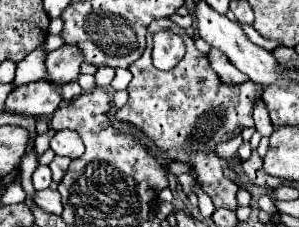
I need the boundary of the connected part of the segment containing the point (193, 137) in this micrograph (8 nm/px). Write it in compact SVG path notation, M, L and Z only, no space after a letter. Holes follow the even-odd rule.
M170 17L156 19L148 25L146 35L146 49L134 65L130 65L130 73L134 75L128 85L128 103L116 113L116 119L134 123L138 129L146 133L172 161L188 161L194 165L196 179L202 183L204 193L212 199L214 207L236 209L236 193L238 187L232 185L230 179L224 177L222 165L230 165L230 161L214 155L214 147L220 141L230 139L240 129L252 127L252 109L258 99L262 99L262 87L254 81L246 81L242 85L224 85L216 71L210 67L204 53L194 47L194 39L188 37L186 29L170 21ZM158 29L172 29L178 35L184 35L186 43L186 57L170 71L158 71L152 65L150 51L152 51L152 35Z

